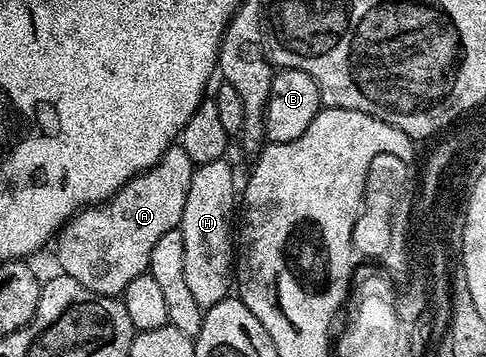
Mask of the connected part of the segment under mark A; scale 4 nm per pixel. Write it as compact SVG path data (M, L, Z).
M180 145L167 147L164 155L160 158L159 163L155 163L150 169L146 169L141 175L136 175L130 181L126 181L126 185L122 185L117 189L116 194L111 199L107 199L104 203L97 203L94 207L85 207L83 211L77 211L63 227L60 228L55 236L56 243L56 263L61 272L70 277L74 277L74 281L78 281L78 285L86 285L86 289L90 289L99 295L111 295L113 297L123 296L126 285L130 285L130 281L134 281L134 277L145 274L150 265L150 253L154 253L154 245L166 233L177 230L182 221L182 209L186 209L186 193L190 193L190 177L194 166L190 157L186 155L186 151Z

